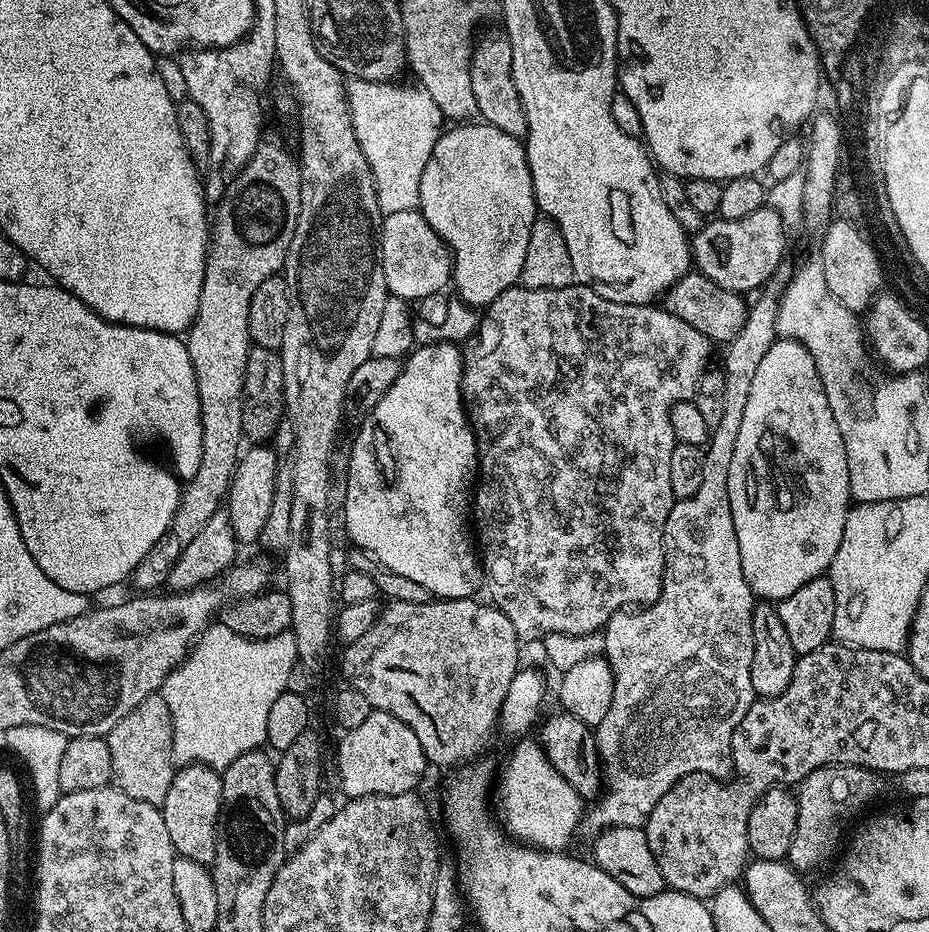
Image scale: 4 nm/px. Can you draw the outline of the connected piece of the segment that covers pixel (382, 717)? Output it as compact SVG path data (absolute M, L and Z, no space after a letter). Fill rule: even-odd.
M374 710L358 726L343 733L336 748L336 772L340 775L340 788L345 797L357 800L363 796L389 796L413 791L426 769L422 742L414 730L394 714Z

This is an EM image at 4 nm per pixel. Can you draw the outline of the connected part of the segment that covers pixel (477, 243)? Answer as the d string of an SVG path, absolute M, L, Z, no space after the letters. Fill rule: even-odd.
M460 122L444 130L422 173L418 209L447 244L452 260L451 283L466 303L483 309L495 302L498 294L517 287L522 262L526 262L526 246L530 246L530 230L538 218L530 166L517 137L483 122Z

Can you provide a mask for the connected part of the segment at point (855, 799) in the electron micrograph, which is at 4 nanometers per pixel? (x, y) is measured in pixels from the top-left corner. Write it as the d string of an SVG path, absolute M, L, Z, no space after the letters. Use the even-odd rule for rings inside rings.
M828 764L824 768L814 770L805 780L800 781L796 792L798 802L798 826L794 826L794 842L790 842L786 860L797 872L807 874L811 868L824 864L836 852L848 823L863 810L864 804L876 800L883 790L884 784L881 773L870 768L860 768L857 764Z

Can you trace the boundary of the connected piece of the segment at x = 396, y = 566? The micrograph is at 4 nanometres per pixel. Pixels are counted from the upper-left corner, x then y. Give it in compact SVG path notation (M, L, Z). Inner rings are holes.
M424 344L412 357L403 361L398 378L386 394L369 410L368 415L359 421L360 429L356 432L356 441L352 444L352 453L348 456L348 481L344 484L344 528L348 531L351 543L363 552L369 552L382 566L394 570L394 574L403 574L418 582L418 586L426 586L433 597L442 600L466 600L481 591L484 580L484 569L474 543L474 532L470 527L470 493L478 476L478 457L476 455L476 436L472 433L472 425L464 411L464 402L460 395L460 383L464 373L464 358L459 347L452 344Z

